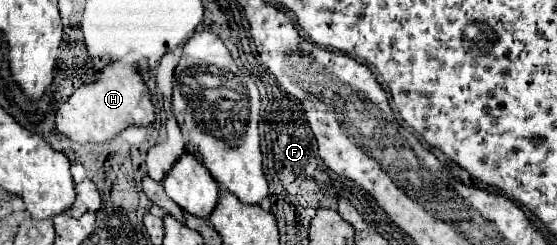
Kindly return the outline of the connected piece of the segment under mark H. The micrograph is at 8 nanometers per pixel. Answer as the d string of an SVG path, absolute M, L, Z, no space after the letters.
M109 62L95 82L79 86L65 100L65 104L61 104L55 116L55 124L61 134L69 136L75 142L101 144L109 142L113 136L117 136L123 128L131 124L149 126L155 120L153 110L155 108L149 90L139 74L139 66L129 62Z

